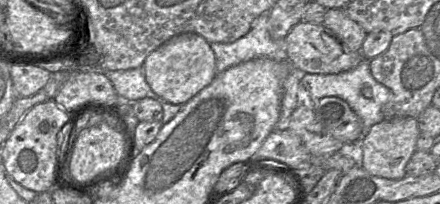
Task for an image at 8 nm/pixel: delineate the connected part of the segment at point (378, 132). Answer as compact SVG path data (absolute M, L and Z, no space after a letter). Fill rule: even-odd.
M412 117L385 119L373 125L361 142L359 165L374 176L392 180L403 179L406 176L406 165L417 150L419 134L417 119Z

